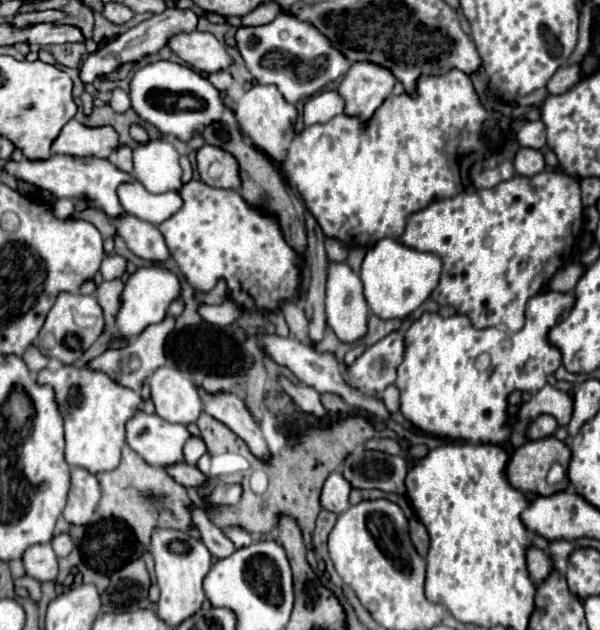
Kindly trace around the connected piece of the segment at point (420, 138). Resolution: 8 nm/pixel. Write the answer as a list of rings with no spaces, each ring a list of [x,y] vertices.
[[[450,69],[440,77],[418,77],[414,91],[416,97],[408,91],[386,97],[368,121],[342,113],[326,125],[306,127],[290,143],[288,157],[284,159],[284,171],[292,183],[296,173],[296,187],[326,237],[334,237],[348,247],[366,249],[384,237],[400,239],[412,213],[432,201],[454,197],[470,185],[472,165],[490,153],[490,145],[482,139],[482,123],[494,119],[496,129],[502,133],[518,133],[526,123],[522,119],[504,117],[498,111],[488,111],[470,77],[458,69]]]

